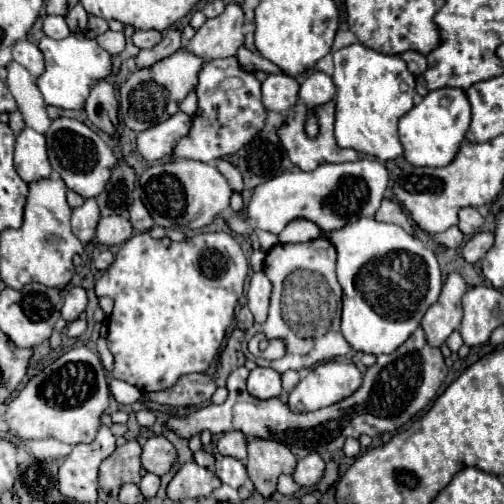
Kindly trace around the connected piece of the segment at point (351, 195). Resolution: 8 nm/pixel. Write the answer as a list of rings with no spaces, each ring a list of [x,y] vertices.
[[[360,159],[356,163],[324,163],[314,171],[288,171],[264,185],[258,185],[252,193],[248,213],[226,217],[232,231],[252,235],[254,229],[264,229],[278,235],[288,221],[306,217],[314,221],[322,231],[344,227],[348,221],[360,217],[374,217],[388,189],[388,169],[378,159]]]

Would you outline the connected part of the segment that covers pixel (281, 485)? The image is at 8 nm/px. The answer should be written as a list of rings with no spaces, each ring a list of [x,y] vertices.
[[[280,475],[278,479],[278,493],[282,495],[296,495],[300,493],[300,485],[296,485],[296,481],[290,477],[290,475]]]

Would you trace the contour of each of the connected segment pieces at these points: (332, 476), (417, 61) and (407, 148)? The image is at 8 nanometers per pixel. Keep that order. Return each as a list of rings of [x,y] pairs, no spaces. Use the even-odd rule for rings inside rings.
[[[328,461],[328,463],[326,463],[326,473],[324,473],[322,481],[318,483],[318,489],[320,489],[322,493],[326,493],[336,481],[338,481],[338,465],[336,465],[334,461]]]
[[[408,51],[408,53],[402,53],[400,55],[406,63],[408,63],[408,69],[412,75],[420,75],[426,71],[428,63],[426,63],[426,57],[422,53],[416,53],[416,51]]]
[[[444,87],[444,89],[430,91],[422,99],[422,103],[414,105],[414,109],[408,111],[398,123],[404,157],[414,167],[450,165],[456,159],[456,153],[466,137],[468,127],[470,127],[470,105],[468,105],[468,97],[462,89]]]

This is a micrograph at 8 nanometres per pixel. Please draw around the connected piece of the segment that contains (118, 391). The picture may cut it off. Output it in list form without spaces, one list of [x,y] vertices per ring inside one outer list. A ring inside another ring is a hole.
[[[118,379],[110,381],[110,393],[114,395],[114,399],[118,403],[124,403],[124,405],[132,405],[132,403],[138,403],[142,399],[140,389],[136,389],[134,385],[128,385],[126,381],[118,381]]]

